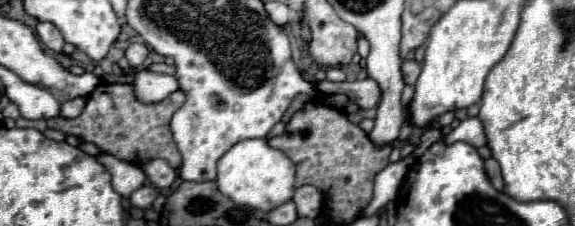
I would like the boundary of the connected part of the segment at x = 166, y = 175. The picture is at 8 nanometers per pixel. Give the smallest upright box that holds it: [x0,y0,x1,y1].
[142,160,178,188]

